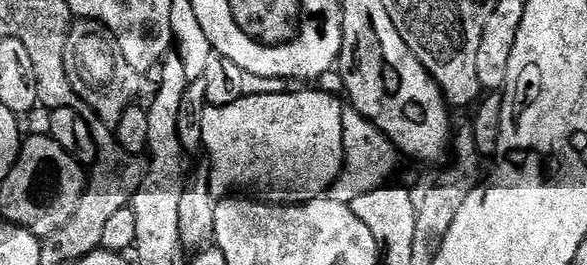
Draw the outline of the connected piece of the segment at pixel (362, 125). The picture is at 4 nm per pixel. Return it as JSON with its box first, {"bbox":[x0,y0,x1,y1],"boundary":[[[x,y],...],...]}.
{"bbox":[328,107,400,206],"boundary":[[[352,107],[343,108],[342,130],[344,131],[344,159],[342,170],[334,184],[328,190],[331,201],[350,206],[360,195],[368,195],[368,191],[376,191],[387,184],[386,181],[394,173],[400,154],[386,136],[376,128],[364,115],[360,115]]]}

